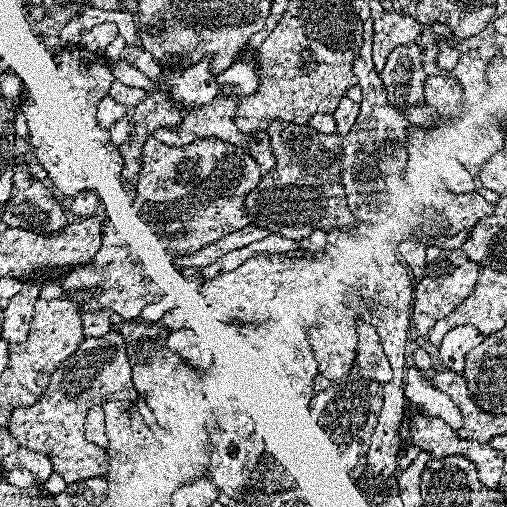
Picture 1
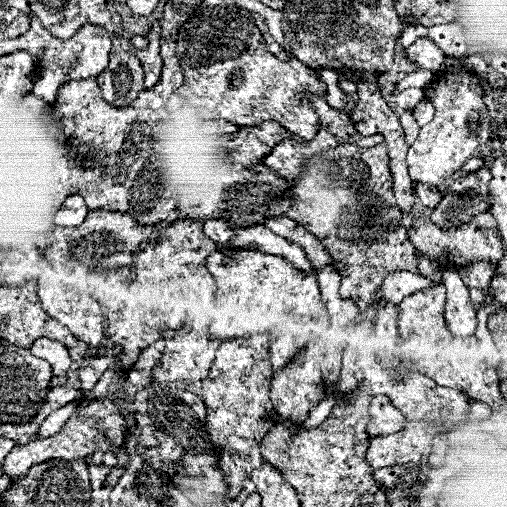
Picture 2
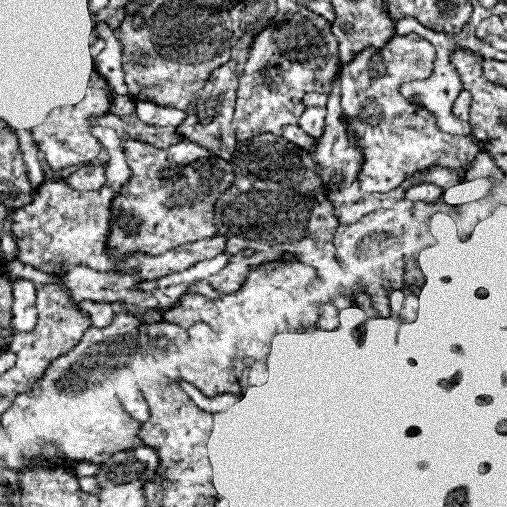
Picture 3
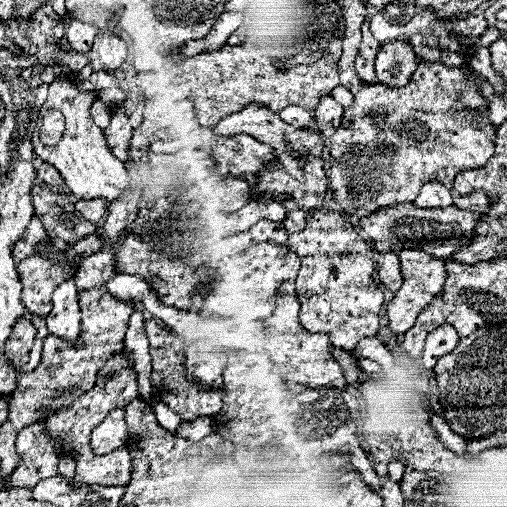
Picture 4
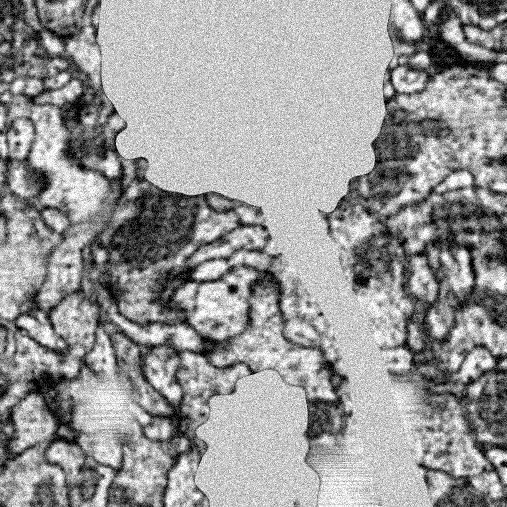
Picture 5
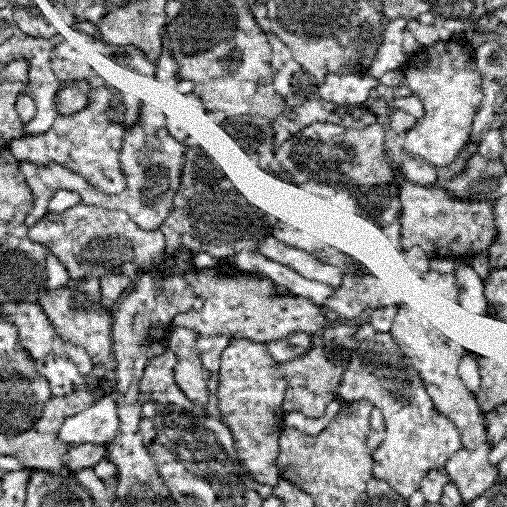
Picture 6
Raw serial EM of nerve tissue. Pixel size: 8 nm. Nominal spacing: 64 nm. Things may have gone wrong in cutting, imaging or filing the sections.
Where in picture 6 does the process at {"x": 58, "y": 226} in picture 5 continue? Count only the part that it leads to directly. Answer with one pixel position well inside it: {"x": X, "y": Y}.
{"x": 417, "y": 171}

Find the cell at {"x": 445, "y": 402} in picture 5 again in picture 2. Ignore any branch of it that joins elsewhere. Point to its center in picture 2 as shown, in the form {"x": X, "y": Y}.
{"x": 97, "y": 427}

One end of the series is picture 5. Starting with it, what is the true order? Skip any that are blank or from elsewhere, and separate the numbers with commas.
5, 4, 2, 1, 6, 3

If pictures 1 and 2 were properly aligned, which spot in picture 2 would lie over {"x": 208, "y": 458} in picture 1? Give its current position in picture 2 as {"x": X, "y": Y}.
{"x": 265, "y": 453}

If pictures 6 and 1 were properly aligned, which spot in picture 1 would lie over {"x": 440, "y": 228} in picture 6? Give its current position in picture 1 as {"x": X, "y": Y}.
{"x": 58, "y": 254}

